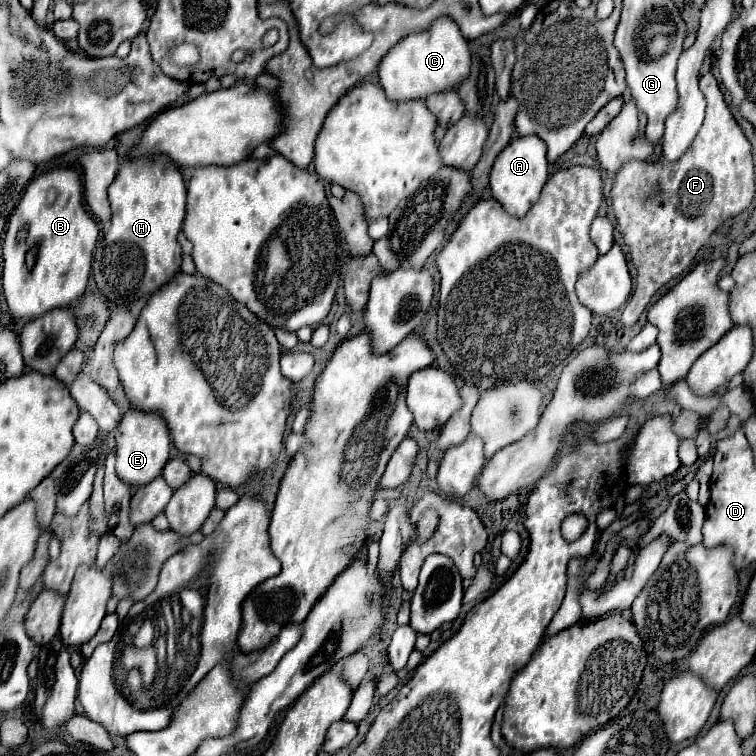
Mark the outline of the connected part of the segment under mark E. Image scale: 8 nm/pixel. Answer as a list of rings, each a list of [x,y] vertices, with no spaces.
[[[128,410],[116,428],[116,472],[132,486],[144,486],[160,476],[170,454],[170,432],[160,412]]]

